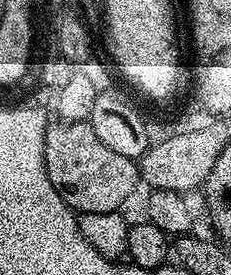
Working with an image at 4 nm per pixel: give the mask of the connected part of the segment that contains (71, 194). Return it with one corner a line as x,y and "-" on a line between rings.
53,121
49,125
47,147
45,148
45,169
49,173
49,181
53,181
53,189
57,189
57,193
61,197
61,201
65,201
65,205
69,205
71,210
76,213
109,213
110,211
119,211
122,208
122,203
134,193
135,186
140,186
141,183
141,176
136,160
129,157
121,157
121,153
113,153
113,149
109,149
109,145
105,145
105,141
101,141
101,137
97,137
97,133
93,133
90,122
87,121
79,123

